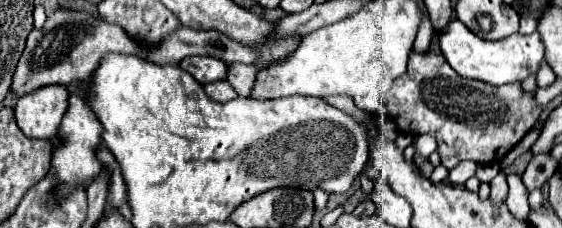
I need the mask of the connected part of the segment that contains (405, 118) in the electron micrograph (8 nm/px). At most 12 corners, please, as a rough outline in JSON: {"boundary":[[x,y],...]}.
{"boundary":[[408,60],[386,108],[442,166],[498,164],[542,108],[520,84]]}

